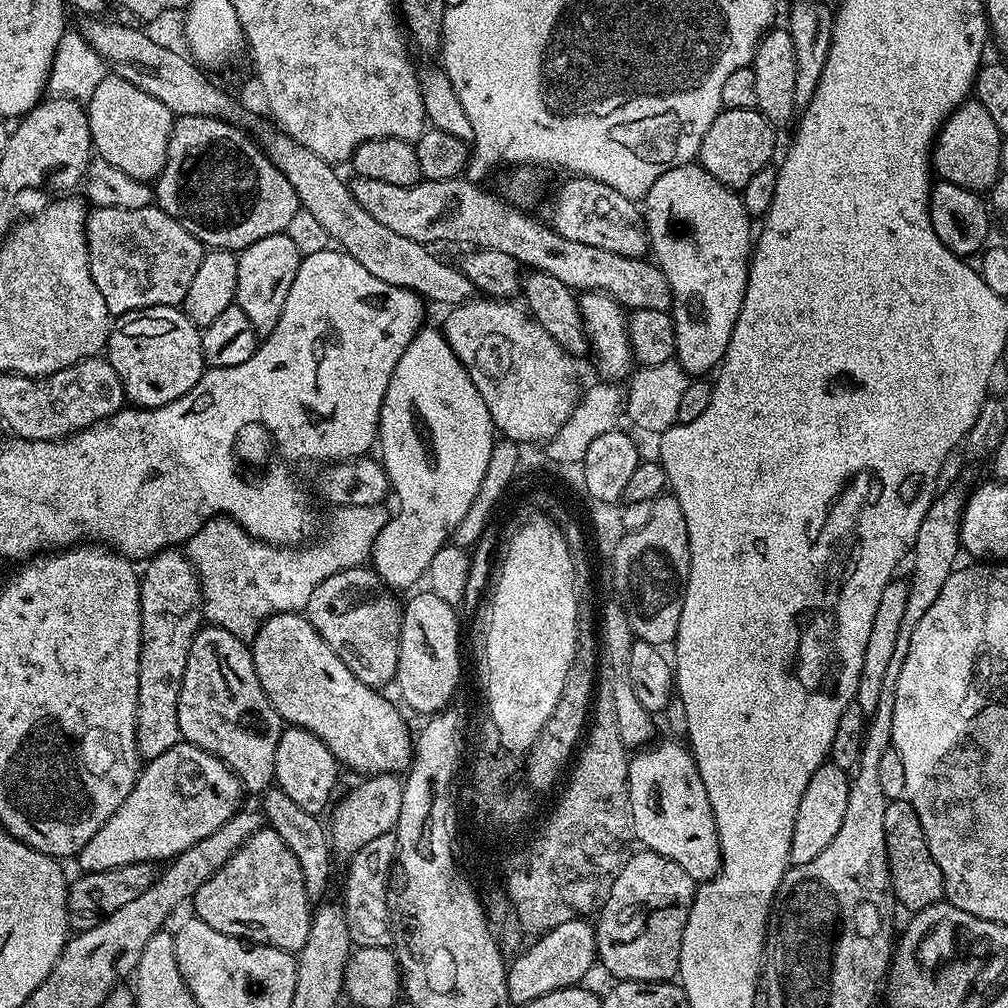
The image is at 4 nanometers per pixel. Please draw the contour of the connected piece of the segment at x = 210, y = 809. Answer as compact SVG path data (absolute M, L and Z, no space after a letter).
M187 742L175 744L166 750L166 754L158 754L158 758L147 761L141 767L134 790L126 802L122 802L106 826L102 826L102 830L98 830L98 834L94 834L94 838L90 838L90 842L86 842L86 846L82 846L82 850L76 853L74 863L80 867L81 873L86 873L125 868L131 864L152 864L156 860L171 861L173 856L194 846L194 842L214 834L222 822L241 811L240 799L243 796L246 796L246 792L241 788L239 778L219 758Z

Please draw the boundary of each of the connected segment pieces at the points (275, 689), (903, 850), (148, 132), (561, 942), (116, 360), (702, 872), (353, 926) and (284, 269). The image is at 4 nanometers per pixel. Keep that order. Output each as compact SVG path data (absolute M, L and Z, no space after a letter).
M279 612L264 621L256 631L256 637L250 641L254 670L258 674L258 682L262 682L262 690L274 710L280 715L285 725L310 730L334 754L336 763L345 769L353 768L365 777L382 775L384 773L407 773L412 763L414 751L414 736L408 733L408 724L400 717L400 712L377 689L366 686L326 646L326 642L316 631L307 615L299 612Z
M906 798L890 800L886 806L886 854L888 869L892 879L892 894L901 909L908 908L909 913L921 912L926 906L945 899L942 870L930 854L918 810Z
M115 74L105 75L102 82L98 82L98 90L86 101L90 138L95 155L106 158L110 166L118 166L118 170L130 174L130 178L138 178L149 182L155 181L162 166L166 166L166 150L172 133L172 112L158 102L158 98L150 98L146 90L138 90L138 86L130 86L128 80Z
M587 919L562 922L562 926L554 926L545 936L537 936L532 944L516 961L507 965L508 998L513 1005L522 1006L526 1002L534 1002L534 998L542 998L542 994L550 994L554 990L570 988L581 983L580 980L592 964L597 963L596 930Z
M154 305L121 315L111 325L106 359L121 379L125 397L138 408L166 406L182 398L206 371L200 334L201 329L176 306Z
M665 739L649 743L628 762L628 812L632 815L633 837L640 839L647 851L678 862L692 880L713 880L720 872L720 843L702 774L698 774L687 743Z
M396 833L379 834L354 853L347 861L348 877L344 880L342 907L347 916L349 938L359 948L388 948L392 930L388 923L388 875L393 875L396 864Z
M283 232L270 234L270 238L262 238L254 242L254 246L243 249L237 255L238 286L235 303L254 326L257 337L269 336L278 326L278 318L282 318L282 310L286 306L286 294L290 294L290 286L294 286L294 274L298 274L298 266L302 257L298 246Z

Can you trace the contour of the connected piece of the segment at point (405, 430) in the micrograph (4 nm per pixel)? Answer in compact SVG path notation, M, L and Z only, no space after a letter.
M421 327L410 346L406 346L402 358L398 358L398 366L394 366L380 411L378 456L388 475L394 500L396 496L400 503L400 513L397 516L395 513L380 533L379 550L373 551L370 564L381 581L392 590L408 588L425 579L430 558L449 543L462 518L466 518L470 502L474 502L482 486L482 478L486 478L494 443L494 425L490 410L486 410L486 402L482 402L482 394L478 394L470 374L466 374L454 350L450 350L443 331L439 327L428 327Z

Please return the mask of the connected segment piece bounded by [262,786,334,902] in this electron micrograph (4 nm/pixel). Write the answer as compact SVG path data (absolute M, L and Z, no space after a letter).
M275 786L267 788L262 793L262 800L264 800L263 819L276 831L278 838L282 838L286 846L290 846L290 854L298 858L298 866L302 869L302 882L306 882L306 894L309 901L323 901L324 891L328 888L328 878L332 874L334 852L330 847L329 833L325 825L323 823L320 825L321 817L302 810L302 806L297 806L287 796L286 790Z

